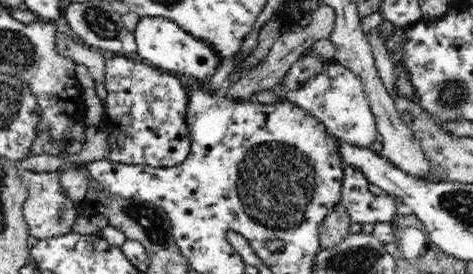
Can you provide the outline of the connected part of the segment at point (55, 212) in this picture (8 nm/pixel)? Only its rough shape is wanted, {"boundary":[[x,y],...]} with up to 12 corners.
{"boundary":[[60,171],[19,172],[29,191],[23,214],[30,235],[69,233],[78,203]]}

